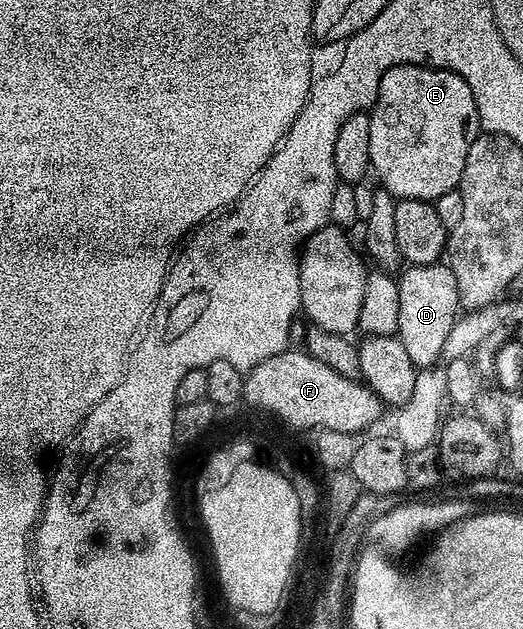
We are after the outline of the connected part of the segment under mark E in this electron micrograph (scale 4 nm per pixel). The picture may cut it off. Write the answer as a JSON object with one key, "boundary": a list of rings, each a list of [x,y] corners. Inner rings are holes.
{"boundary":[[[393,66],[379,80],[377,99],[368,111],[371,124],[372,173],[382,187],[394,198],[423,198],[436,200],[447,192],[458,189],[463,176],[463,164],[467,164],[467,152],[477,136],[482,133],[475,96],[453,70],[432,70],[430,66]]]}

